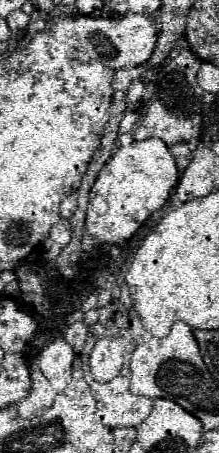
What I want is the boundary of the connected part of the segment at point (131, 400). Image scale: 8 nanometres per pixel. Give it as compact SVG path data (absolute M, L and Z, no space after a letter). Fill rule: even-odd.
M122 365L120 373L106 381L96 383L90 381L88 387L96 393L96 421L114 429L114 427L138 427L152 409L152 401L148 397L132 395L128 391L130 369Z

